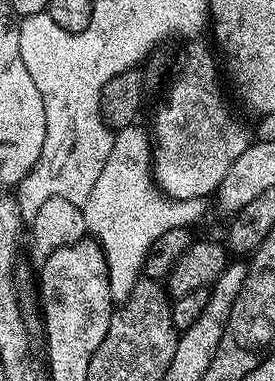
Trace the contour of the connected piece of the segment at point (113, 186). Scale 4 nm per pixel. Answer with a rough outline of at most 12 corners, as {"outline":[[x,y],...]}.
{"outline":[[115,131],[81,206],[106,256],[113,303],[140,280],[154,241],[192,228],[203,198],[165,197],[151,135]]}

